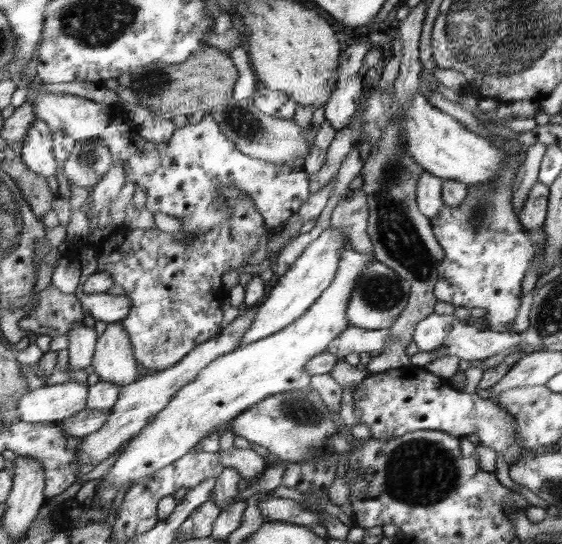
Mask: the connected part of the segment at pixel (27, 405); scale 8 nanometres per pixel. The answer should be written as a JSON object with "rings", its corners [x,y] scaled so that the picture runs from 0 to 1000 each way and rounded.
{"rings":[[[128,699],[119,706],[78,706],[41,722],[30,756],[37,761],[37,774],[103,778],[151,752],[157,724],[155,704]]]}

